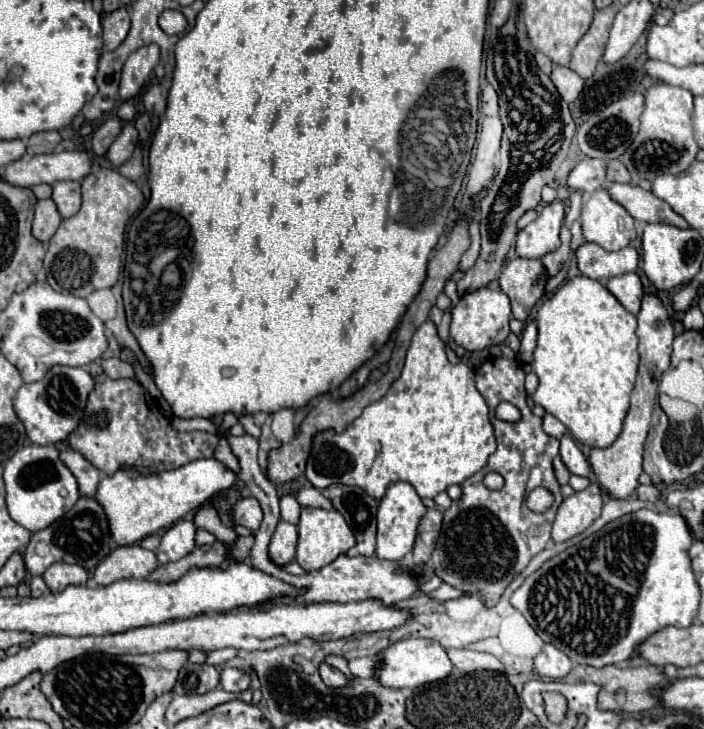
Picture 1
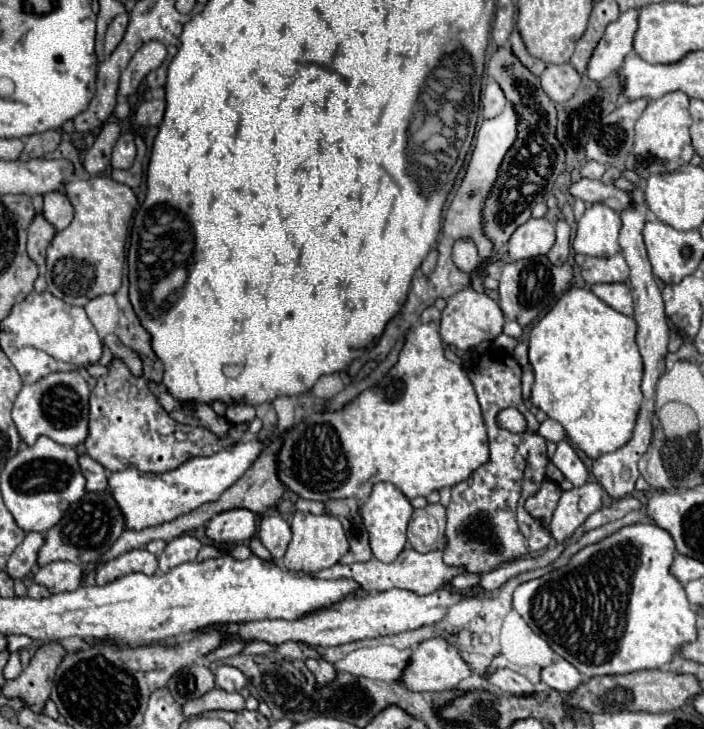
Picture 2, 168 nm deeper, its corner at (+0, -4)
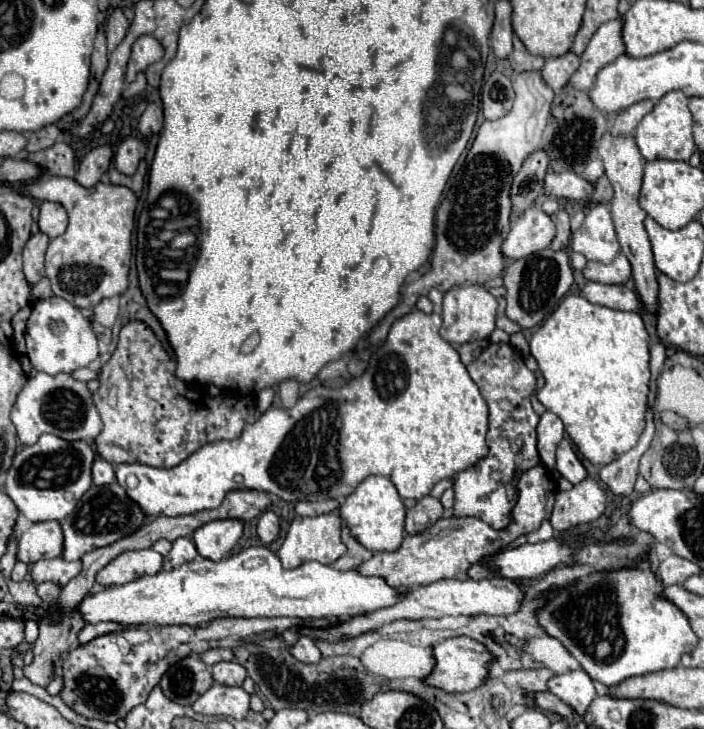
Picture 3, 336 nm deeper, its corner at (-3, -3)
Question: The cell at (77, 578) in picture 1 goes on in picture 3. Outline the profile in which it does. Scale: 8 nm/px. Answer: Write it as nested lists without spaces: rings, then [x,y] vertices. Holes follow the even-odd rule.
[[[56,557],[56,559],[42,559],[42,561],[36,561],[32,565],[32,579],[36,583],[52,581],[52,583],[64,587],[70,579],[74,579],[78,575],[80,569],[82,569],[80,561],[64,561],[60,557]]]

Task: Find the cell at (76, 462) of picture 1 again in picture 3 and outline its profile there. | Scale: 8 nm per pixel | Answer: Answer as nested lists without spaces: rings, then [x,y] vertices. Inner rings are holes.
[[[98,457],[98,459],[92,463],[92,479],[94,479],[94,485],[112,483],[112,481],[116,479],[116,477],[114,477],[114,465]]]

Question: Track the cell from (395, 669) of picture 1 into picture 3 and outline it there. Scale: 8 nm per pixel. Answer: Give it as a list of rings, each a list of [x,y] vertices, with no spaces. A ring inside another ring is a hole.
[[[454,637],[454,639],[444,639],[442,643],[438,643],[434,647],[434,669],[432,673],[424,679],[424,683],[430,683],[432,687],[438,687],[438,689],[444,689],[444,691],[450,691],[450,693],[466,693],[466,691],[472,691],[476,689],[484,679],[486,679],[486,665],[490,663],[490,653],[488,649],[470,639],[470,637]]]

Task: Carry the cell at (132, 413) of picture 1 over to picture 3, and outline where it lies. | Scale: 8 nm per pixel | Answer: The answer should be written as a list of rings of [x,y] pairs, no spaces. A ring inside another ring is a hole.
[[[132,321],[120,331],[120,341],[110,361],[100,371],[100,387],[94,391],[94,405],[102,417],[104,429],[96,437],[96,451],[108,463],[144,463],[150,467],[176,467],[188,455],[204,447],[206,443],[222,439],[238,439],[242,429],[256,421],[254,397],[242,397],[222,393],[210,397],[206,389],[192,387],[180,381],[176,375],[176,361],[162,349],[162,343],[154,337],[152,329],[140,321]]]

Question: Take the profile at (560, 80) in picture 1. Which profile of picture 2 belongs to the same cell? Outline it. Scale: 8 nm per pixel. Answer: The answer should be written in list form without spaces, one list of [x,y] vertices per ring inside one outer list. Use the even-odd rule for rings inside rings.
[[[567,62],[567,64],[549,64],[545,72],[539,76],[539,80],[541,88],[553,102],[565,102],[577,92],[581,76]]]

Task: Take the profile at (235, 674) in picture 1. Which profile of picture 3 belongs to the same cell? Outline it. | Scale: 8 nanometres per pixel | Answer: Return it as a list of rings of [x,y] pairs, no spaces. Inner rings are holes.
[[[234,661],[216,663],[212,667],[212,673],[214,673],[214,681],[220,685],[242,685],[242,681],[246,679],[246,669]]]

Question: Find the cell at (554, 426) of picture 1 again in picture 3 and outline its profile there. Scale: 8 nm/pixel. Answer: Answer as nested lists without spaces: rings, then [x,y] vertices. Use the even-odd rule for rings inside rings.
[[[546,411],[538,423],[538,453],[542,463],[552,469],[556,459],[556,447],[564,439],[564,423],[558,415]]]

